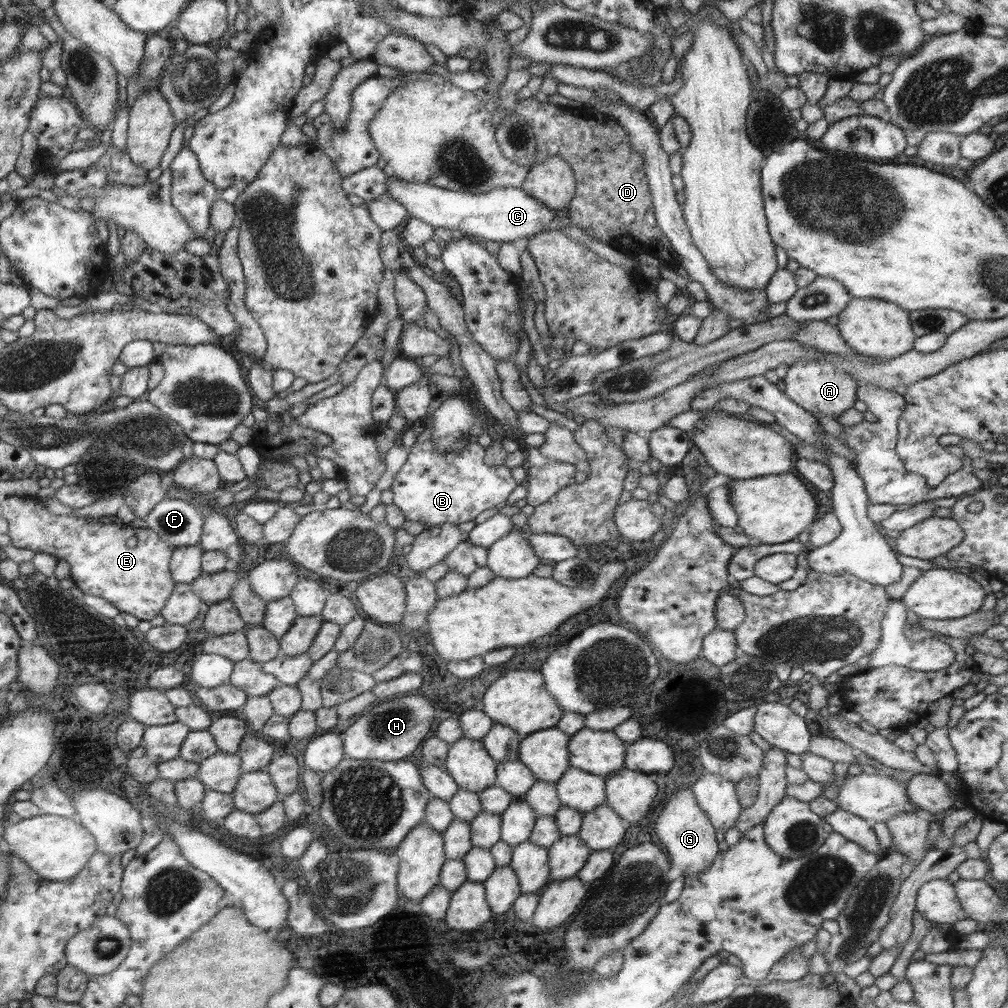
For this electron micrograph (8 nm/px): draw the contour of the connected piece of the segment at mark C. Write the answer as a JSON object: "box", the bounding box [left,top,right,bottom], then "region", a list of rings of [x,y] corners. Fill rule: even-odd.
{"box":[385,173,558,243],"region":[[[391,173],[385,185],[385,193],[403,205],[407,216],[422,220],[434,228],[459,230],[465,236],[471,235],[481,242],[493,240],[498,243],[521,243],[527,237],[543,231],[547,223],[558,214],[515,187],[495,187],[487,193],[479,194],[466,193],[415,181],[407,182]]]}

